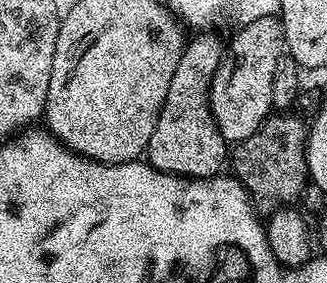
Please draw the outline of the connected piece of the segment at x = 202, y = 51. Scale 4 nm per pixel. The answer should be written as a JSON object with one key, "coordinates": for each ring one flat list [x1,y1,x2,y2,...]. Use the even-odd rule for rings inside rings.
{"coordinates":[[196,34,199,36,186,42,183,57,179,57,179,66,167,88,167,101,163,101,163,109,159,109,155,133,151,133,147,161,164,175,211,179,222,174,224,167,221,166,227,163,227,144,219,133,219,125,209,104,213,78,223,58,223,43,209,34]]}

